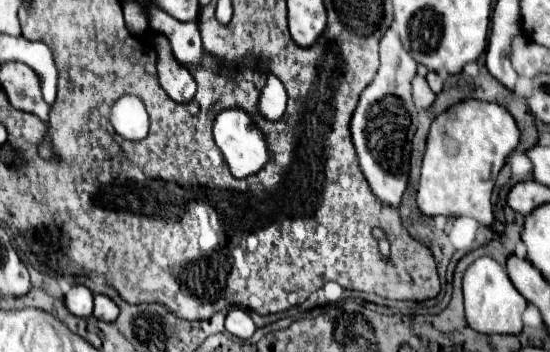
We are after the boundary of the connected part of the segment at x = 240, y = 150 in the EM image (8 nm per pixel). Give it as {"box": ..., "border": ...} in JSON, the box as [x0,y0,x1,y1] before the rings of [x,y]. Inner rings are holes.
{"box":[213,108,269,178],"border":[[[243,108],[221,110],[213,122],[213,138],[215,138],[215,144],[219,146],[221,154],[225,156],[225,162],[235,178],[251,176],[267,164],[267,158],[269,158],[267,140],[263,138],[261,128],[253,122],[251,116],[245,114]]]}

